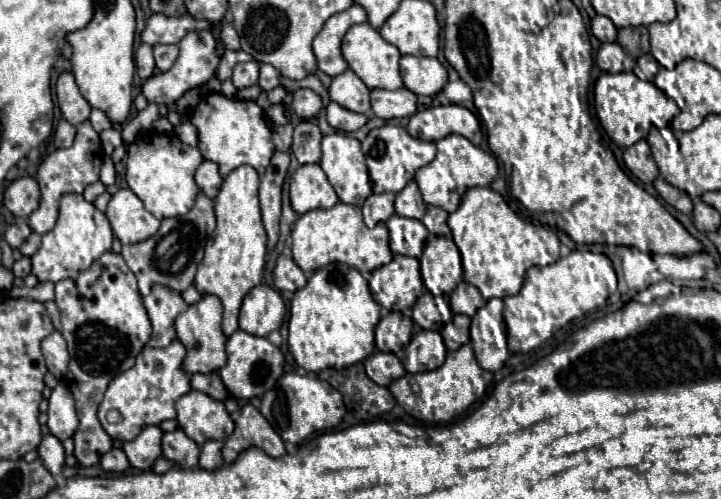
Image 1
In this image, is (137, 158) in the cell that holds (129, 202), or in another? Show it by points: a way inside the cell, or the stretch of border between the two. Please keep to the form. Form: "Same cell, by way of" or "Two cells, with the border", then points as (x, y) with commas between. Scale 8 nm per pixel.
Two cells, with the border (125, 185), (130, 187), (130, 190), (140, 198), (144, 208), (161, 221)

